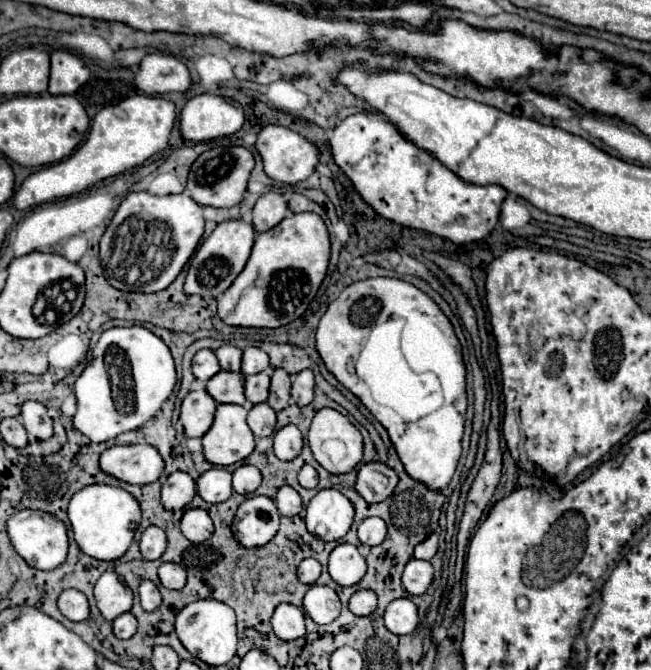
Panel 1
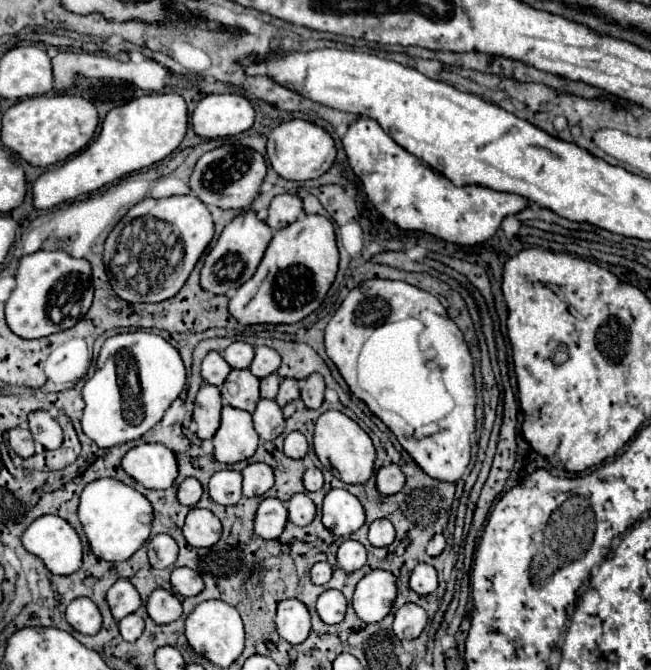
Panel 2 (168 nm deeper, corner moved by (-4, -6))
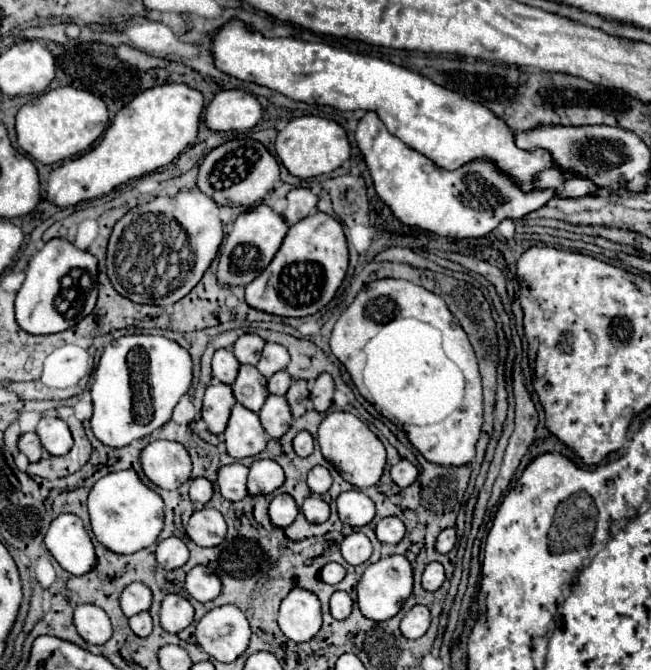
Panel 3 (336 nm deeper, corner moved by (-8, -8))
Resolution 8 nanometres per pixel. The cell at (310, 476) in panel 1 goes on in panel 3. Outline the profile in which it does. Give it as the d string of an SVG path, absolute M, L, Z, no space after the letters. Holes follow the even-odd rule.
M313 467L307 477L307 485L315 495L323 495L331 487L331 475L325 467Z

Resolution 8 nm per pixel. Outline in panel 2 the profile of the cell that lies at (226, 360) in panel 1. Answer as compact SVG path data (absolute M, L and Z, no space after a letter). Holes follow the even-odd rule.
M235 341L235 343L231 343L227 349L221 351L221 357L223 357L233 369L245 369L245 367L249 367L251 361L253 361L253 355L255 355L253 345L245 343L245 341Z

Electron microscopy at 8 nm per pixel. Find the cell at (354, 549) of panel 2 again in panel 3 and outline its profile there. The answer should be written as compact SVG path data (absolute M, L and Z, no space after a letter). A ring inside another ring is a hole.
M351 531L339 549L349 565L363 565L371 557L371 541L361 531Z

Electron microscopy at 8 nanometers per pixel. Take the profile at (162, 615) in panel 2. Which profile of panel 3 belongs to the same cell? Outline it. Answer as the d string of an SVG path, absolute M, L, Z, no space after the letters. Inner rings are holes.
M167 595L161 603L161 627L169 633L177 633L185 629L193 621L193 607L181 595Z

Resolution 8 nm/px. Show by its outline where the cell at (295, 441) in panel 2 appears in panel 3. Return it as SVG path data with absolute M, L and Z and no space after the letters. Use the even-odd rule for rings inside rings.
M301 431L293 439L293 449L299 457L309 457L313 453L313 437L307 431Z

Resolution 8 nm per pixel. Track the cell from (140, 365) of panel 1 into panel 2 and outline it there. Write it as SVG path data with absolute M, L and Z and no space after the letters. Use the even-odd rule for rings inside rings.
M149 331L109 337L99 353L97 369L83 387L83 433L99 447L113 447L145 435L159 423L185 387L185 365L179 351Z

